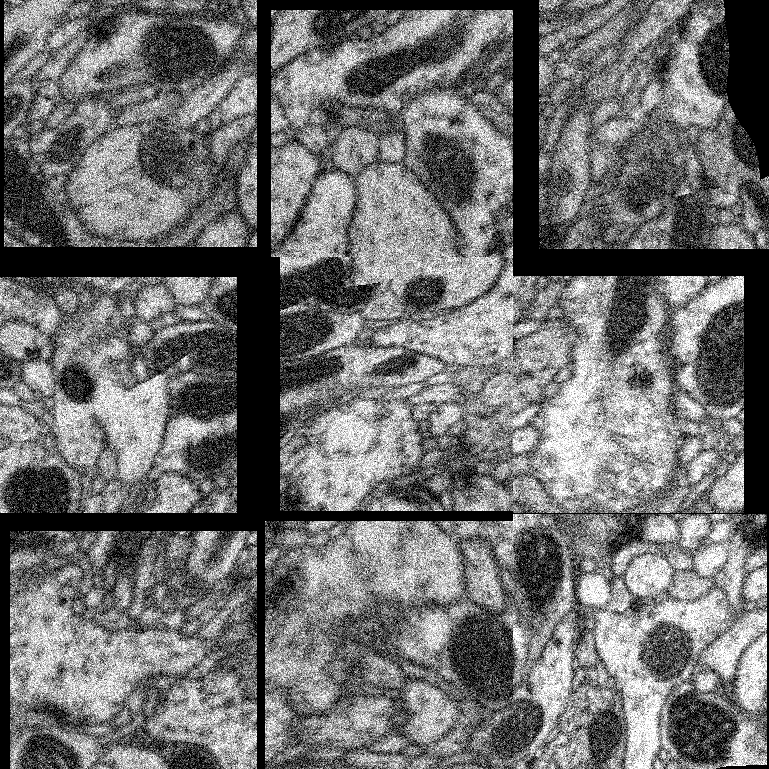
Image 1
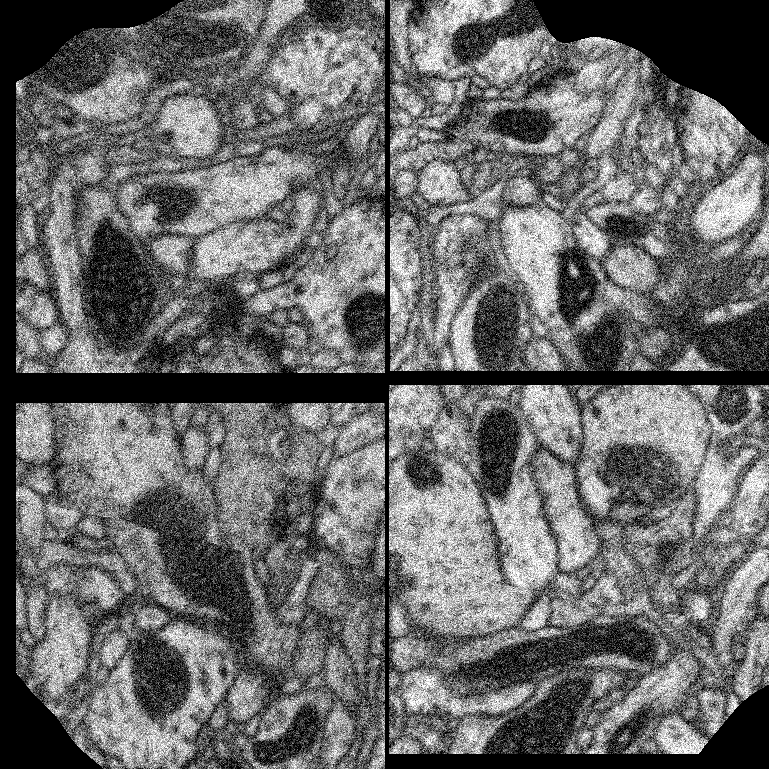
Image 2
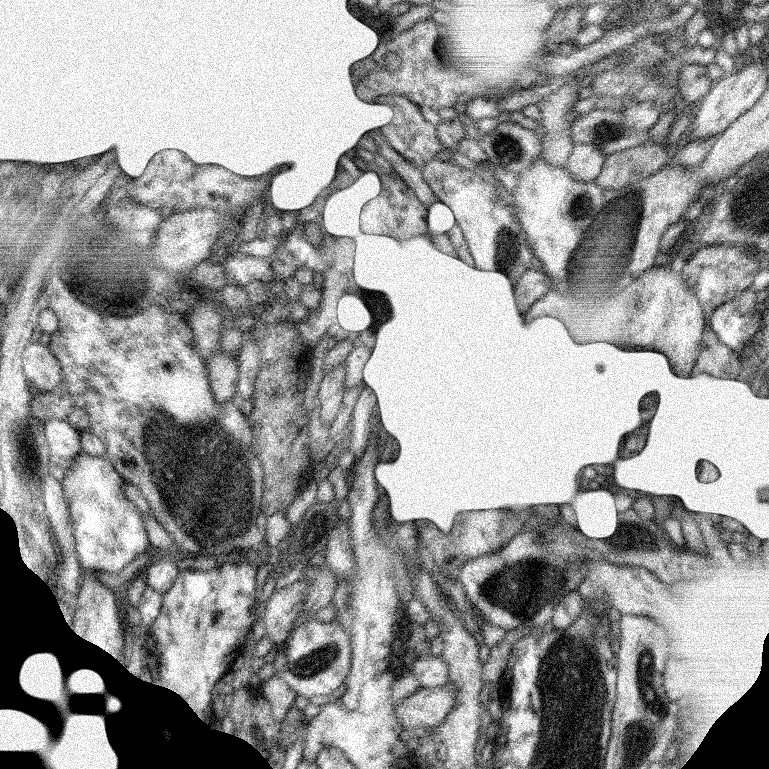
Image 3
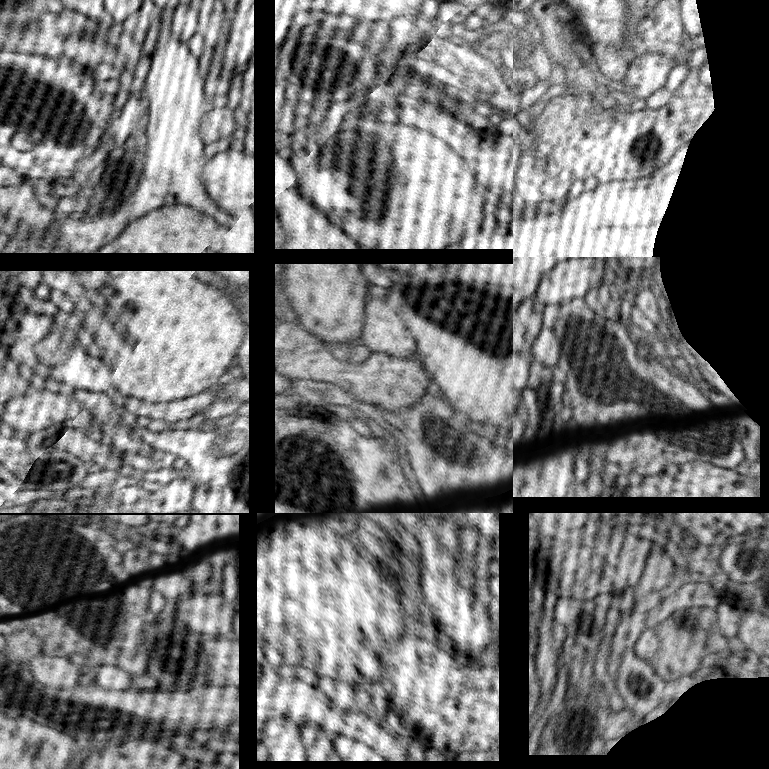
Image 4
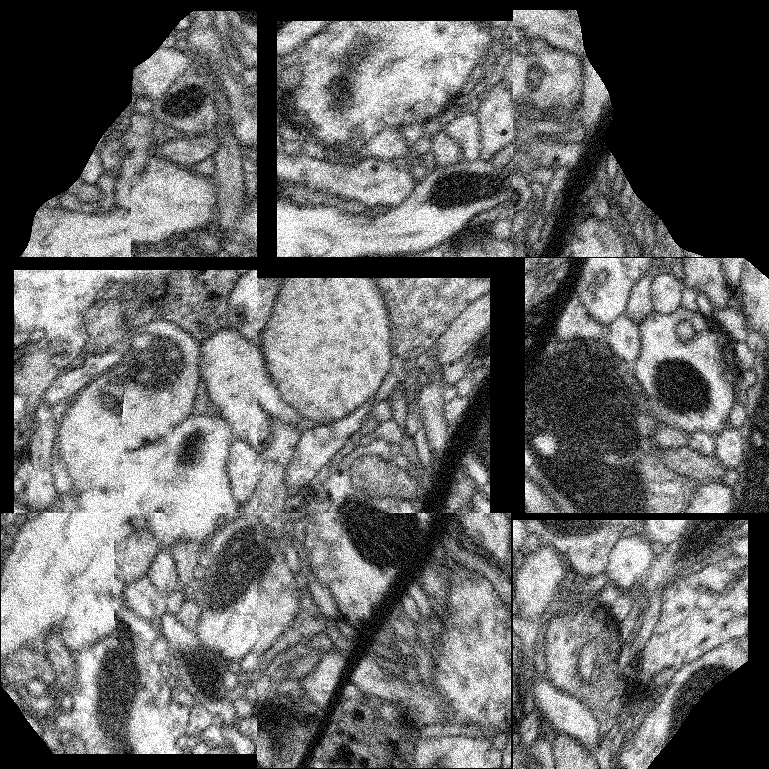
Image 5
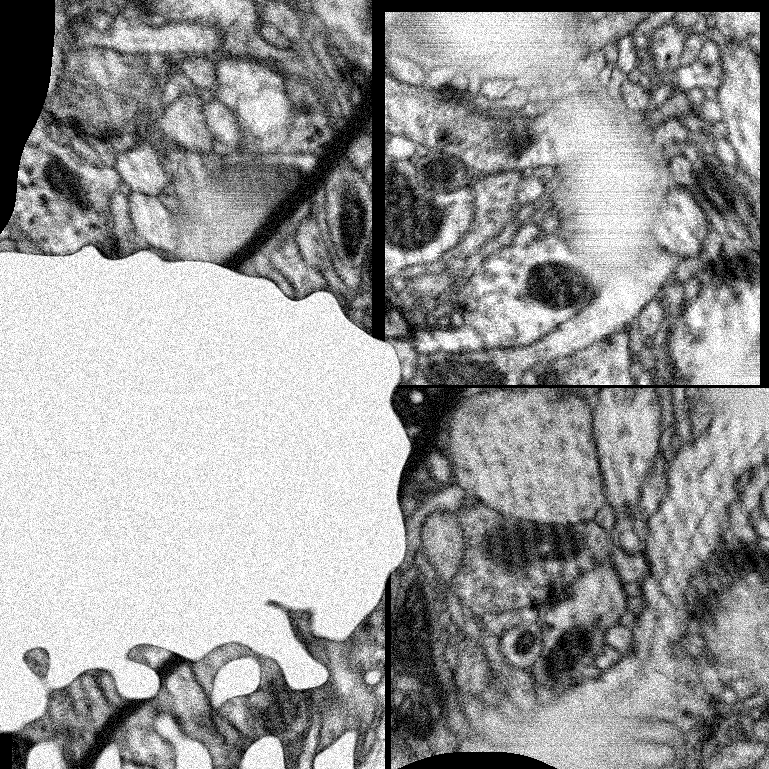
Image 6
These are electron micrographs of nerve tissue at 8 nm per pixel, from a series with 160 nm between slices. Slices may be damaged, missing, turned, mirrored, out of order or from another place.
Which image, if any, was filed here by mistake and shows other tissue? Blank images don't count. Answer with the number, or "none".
none

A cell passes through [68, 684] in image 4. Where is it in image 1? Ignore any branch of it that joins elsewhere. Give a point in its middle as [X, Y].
[650, 575]

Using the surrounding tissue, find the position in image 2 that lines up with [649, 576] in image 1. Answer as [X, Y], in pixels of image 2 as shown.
[24, 439]

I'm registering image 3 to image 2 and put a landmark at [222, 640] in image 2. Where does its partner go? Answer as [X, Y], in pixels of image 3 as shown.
[242, 587]

